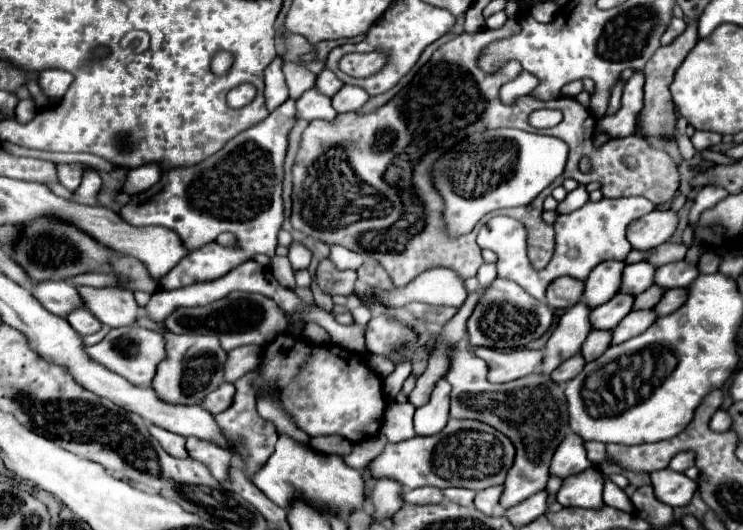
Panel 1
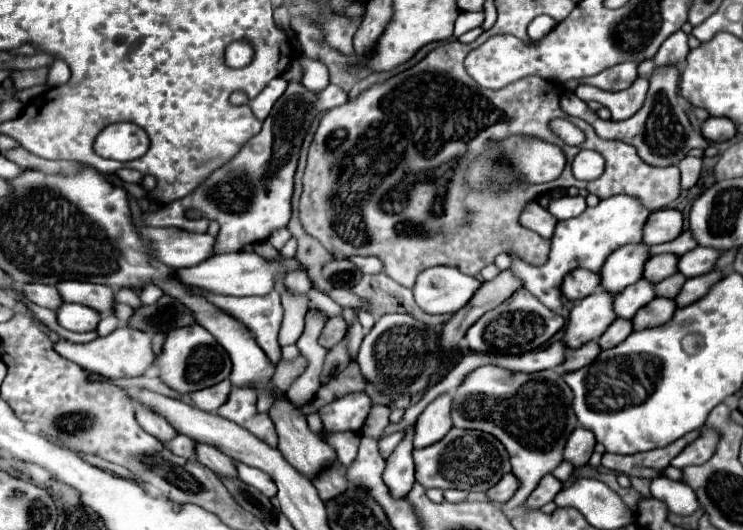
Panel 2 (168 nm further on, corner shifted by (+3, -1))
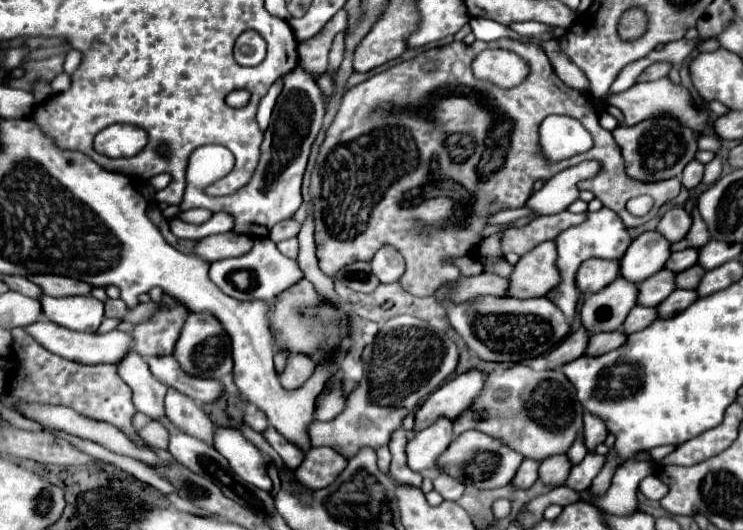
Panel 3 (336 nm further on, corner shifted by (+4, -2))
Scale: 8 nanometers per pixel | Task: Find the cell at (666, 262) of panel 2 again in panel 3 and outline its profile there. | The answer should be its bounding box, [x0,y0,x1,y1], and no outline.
[664,249,698,273]

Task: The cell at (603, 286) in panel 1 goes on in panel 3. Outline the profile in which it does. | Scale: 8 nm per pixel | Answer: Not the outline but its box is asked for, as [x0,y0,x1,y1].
[620,231,670,283]

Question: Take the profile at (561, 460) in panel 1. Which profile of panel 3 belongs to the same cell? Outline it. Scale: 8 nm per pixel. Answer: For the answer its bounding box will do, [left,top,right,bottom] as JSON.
[582,413,608,451]

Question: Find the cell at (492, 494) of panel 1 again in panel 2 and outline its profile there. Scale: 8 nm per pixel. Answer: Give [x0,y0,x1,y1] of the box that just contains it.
[487,472,519,504]

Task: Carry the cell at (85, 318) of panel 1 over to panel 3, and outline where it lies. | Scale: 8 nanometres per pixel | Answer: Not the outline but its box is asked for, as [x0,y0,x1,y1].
[42,295,104,333]

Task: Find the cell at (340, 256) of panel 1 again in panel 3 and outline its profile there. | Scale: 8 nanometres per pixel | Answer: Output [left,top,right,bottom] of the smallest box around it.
[370,247,404,283]

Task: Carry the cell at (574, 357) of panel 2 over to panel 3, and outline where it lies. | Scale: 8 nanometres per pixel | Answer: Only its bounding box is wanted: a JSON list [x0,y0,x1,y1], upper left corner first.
[584,331,626,357]

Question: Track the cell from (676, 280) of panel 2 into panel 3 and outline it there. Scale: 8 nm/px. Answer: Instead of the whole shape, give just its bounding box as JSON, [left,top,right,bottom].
[676,265,704,289]

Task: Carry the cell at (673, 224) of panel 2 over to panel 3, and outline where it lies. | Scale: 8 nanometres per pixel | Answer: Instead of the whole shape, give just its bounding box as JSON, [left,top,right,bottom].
[656,207,692,243]

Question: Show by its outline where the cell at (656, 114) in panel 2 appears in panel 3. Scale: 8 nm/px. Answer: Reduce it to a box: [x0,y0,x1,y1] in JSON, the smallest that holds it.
[612,115,698,181]

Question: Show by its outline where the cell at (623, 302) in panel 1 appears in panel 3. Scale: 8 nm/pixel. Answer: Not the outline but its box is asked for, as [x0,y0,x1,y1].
[636,269,674,307]

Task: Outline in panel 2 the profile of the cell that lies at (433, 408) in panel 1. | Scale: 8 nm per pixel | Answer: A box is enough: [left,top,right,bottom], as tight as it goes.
[415,394,453,448]

